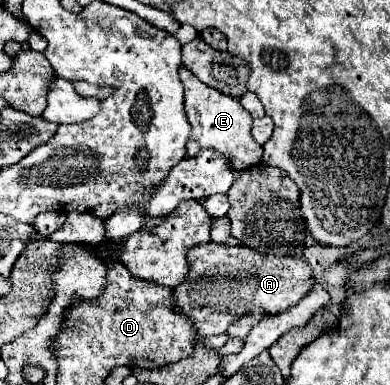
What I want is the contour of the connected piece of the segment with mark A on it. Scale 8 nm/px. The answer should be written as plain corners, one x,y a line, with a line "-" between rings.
199,244
187,252
187,262
187,280
173,290
175,310
191,318
195,334
201,338
227,332
229,324
255,306
261,306
269,314
279,314
297,304
315,282
313,268
305,258
259,254
247,246

